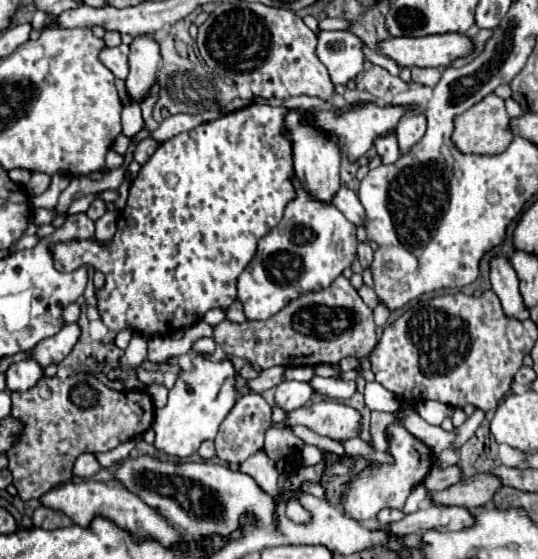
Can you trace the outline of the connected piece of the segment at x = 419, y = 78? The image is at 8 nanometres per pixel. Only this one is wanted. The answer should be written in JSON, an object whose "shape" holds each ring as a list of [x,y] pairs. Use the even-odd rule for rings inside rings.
{"shape":[[[411,68],[411,74],[413,74],[413,82],[417,84],[423,84],[423,86],[435,86],[441,78],[441,72],[437,68]]]}

